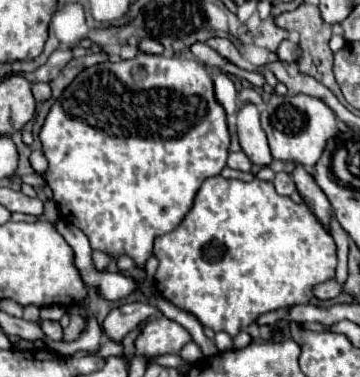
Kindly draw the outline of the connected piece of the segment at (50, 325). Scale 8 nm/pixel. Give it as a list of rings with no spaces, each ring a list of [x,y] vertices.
[[[42,320],[42,330],[52,340],[62,340],[62,326],[54,320]]]

